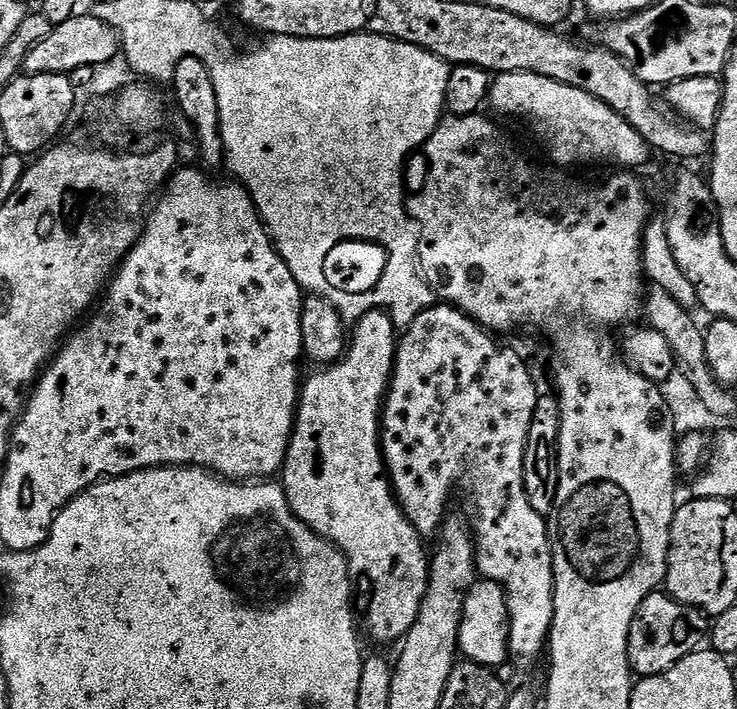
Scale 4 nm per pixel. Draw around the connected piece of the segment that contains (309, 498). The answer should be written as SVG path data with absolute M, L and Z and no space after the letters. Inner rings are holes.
M377 310L367 312L365 316L355 321L353 330L350 332L350 343L347 345L343 357L334 364L321 367L316 370L313 376L305 375L300 385L300 395L296 405L296 422L292 425L292 440L288 443L288 453L284 459L282 469L282 487L286 498L290 502L290 510L310 530L317 532L322 539L335 544L341 552L348 558L348 571L354 577L354 592L358 597L358 608L362 613L362 628L368 632L380 644L392 644L403 641L408 635L408 631L414 626L418 618L418 610L424 601L424 595L428 592L428 569L430 567L430 556L424 553L425 541L422 539L416 527L409 522L406 514L401 510L400 504L396 500L396 494L392 490L392 485L388 483L386 469L384 467L384 453L380 451L380 413L384 406L384 398L388 394L388 386L392 382L392 367L396 357L396 341L398 339L398 324L387 311Z

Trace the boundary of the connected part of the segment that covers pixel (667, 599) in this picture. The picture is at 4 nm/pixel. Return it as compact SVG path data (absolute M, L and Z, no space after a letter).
M665 591L652 592L642 602L640 614L631 624L630 638L627 640L628 664L637 677L656 676L679 662L682 657L697 651L709 630L709 617L700 609L673 599Z

